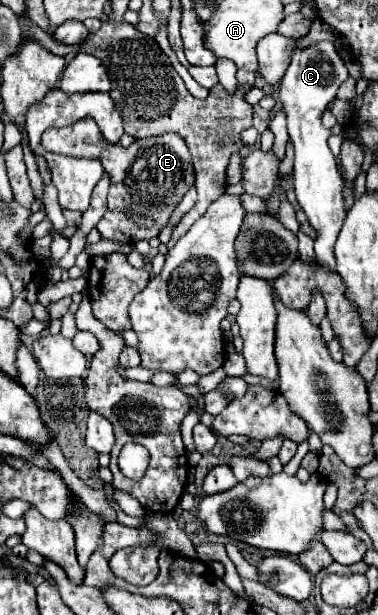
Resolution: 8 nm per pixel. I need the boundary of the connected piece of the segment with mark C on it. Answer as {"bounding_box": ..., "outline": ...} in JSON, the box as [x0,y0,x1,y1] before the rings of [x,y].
{"bounding_box":[279,37,349,271],"outline":[[[291,37],[293,49],[291,49],[291,61],[289,67],[279,81],[279,99],[283,103],[283,111],[287,113],[287,129],[289,137],[295,145],[295,195],[303,211],[307,213],[309,223],[317,231],[315,237],[315,255],[317,265],[325,267],[329,271],[335,271],[335,239],[345,219],[343,209],[343,179],[339,175],[339,167],[335,163],[335,157],[331,149],[327,147],[329,129],[321,125],[321,115],[325,113],[327,105],[335,99],[339,85],[349,77],[345,61],[339,57],[335,45],[331,41],[317,41],[309,47],[301,47],[299,43],[305,37]]]}

